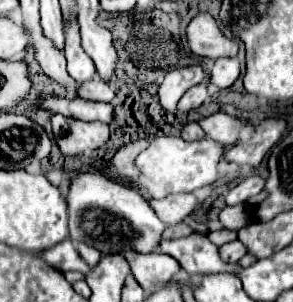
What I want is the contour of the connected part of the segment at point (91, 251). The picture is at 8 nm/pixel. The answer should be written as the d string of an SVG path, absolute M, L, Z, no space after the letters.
M80 243L80 245L78 245L78 253L80 253L80 257L82 257L90 267L98 265L98 261L102 259L100 251L94 249L94 247L90 247L90 245L86 245L86 243Z

